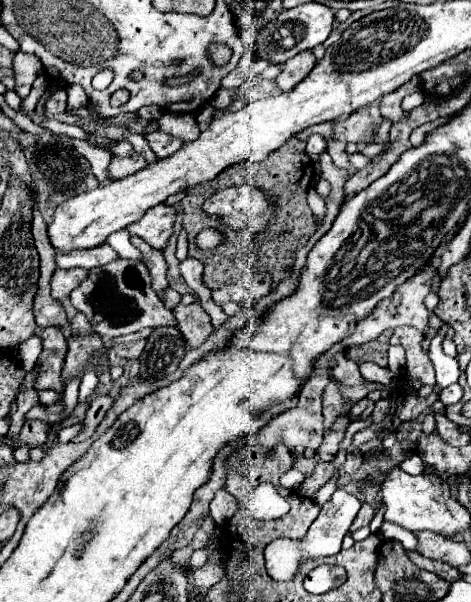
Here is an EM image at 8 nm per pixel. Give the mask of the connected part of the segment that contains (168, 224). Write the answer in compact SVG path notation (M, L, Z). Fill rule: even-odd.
M160 204L156 208L150 208L142 220L134 222L128 226L132 236L140 236L146 240L152 248L164 250L168 246L170 236L174 234L174 220L176 220L176 210L168 204Z

